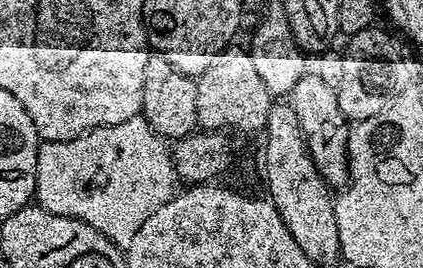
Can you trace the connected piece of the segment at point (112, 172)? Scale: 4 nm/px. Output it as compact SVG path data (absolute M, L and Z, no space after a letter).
M140 116L123 120L123 124L89 130L75 140L41 142L37 147L36 205L52 214L83 220L122 248L131 244L135 232L143 228L143 220L147 220L155 208L163 208L178 190L179 179L170 143L150 130L147 120Z

